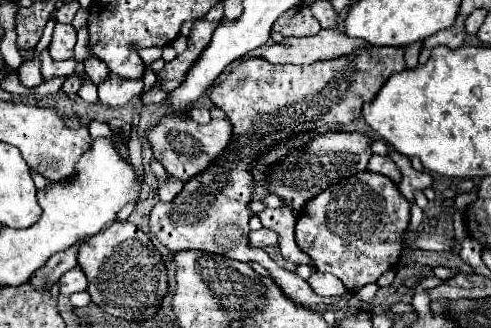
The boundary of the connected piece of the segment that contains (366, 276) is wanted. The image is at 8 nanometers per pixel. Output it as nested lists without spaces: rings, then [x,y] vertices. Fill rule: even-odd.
[[[363,170],[323,190],[297,218],[297,246],[311,256],[319,272],[337,276],[351,294],[397,264],[403,248],[399,236],[409,226],[409,202],[387,176]]]

